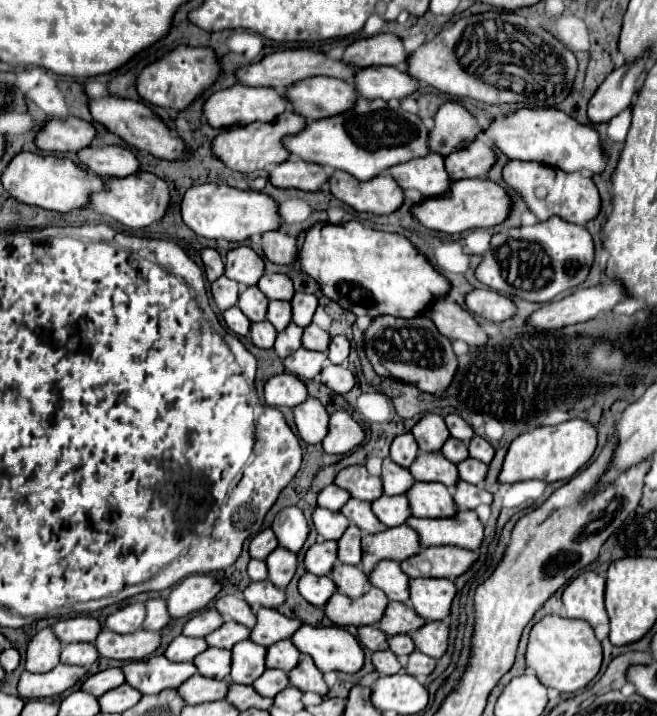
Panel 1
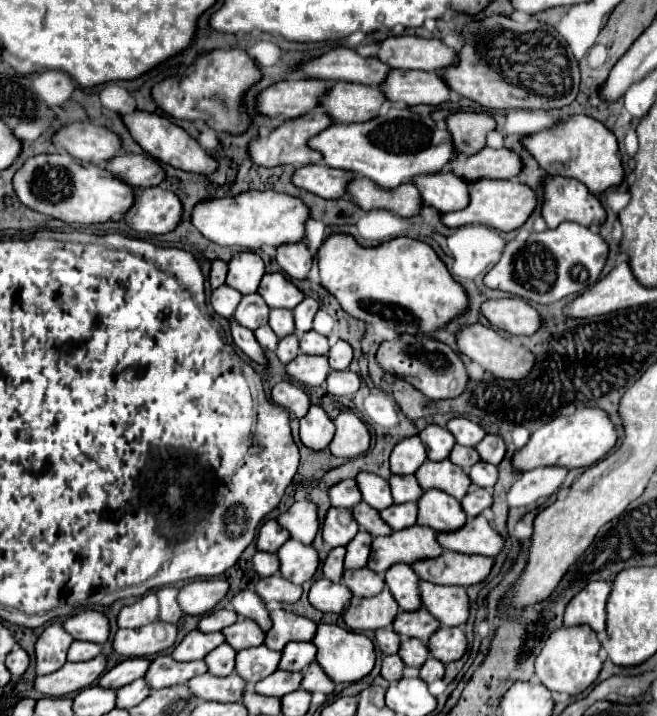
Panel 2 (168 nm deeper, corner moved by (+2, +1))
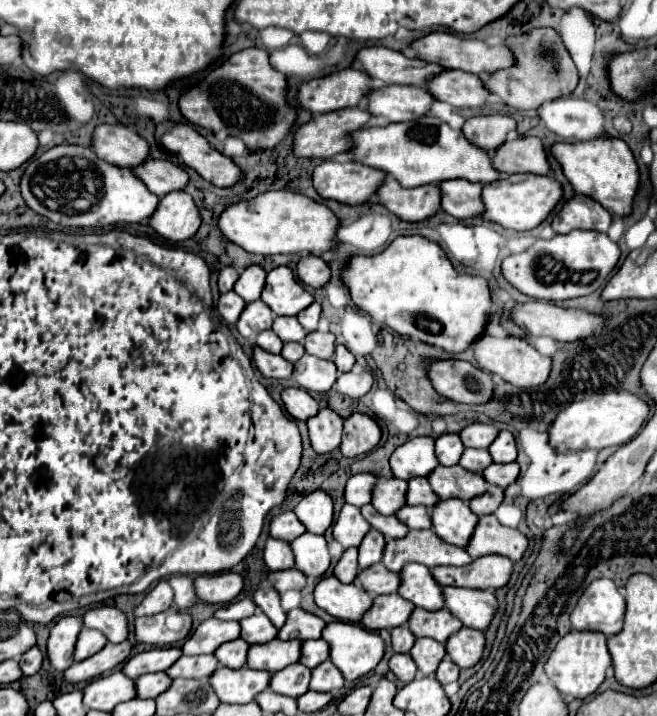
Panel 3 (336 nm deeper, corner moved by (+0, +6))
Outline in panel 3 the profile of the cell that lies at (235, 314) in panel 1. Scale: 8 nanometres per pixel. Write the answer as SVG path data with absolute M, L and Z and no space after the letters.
M254 344L252 356L254 356L256 368L258 368L266 378L284 380L284 378L290 378L290 376L292 376L292 362L284 360L280 354L276 356L276 354L264 352L260 346Z

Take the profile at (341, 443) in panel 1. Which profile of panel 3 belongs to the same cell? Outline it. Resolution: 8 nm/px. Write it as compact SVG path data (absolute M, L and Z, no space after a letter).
M352 414L344 420L340 452L346 458L368 454L380 442L380 426L368 414Z

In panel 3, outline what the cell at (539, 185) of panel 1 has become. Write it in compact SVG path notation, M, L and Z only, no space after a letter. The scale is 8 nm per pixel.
M574 194L554 216L552 228L556 234L566 234L574 228L606 232L610 222L612 222L612 216L604 206L594 202L590 196Z

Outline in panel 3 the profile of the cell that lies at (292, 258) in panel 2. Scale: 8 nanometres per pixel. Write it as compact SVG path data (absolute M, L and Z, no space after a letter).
M314 254L300 256L296 270L298 270L298 278L300 278L304 284L312 286L312 288L324 286L324 284L328 282L328 278L330 278L330 268L328 268L328 264L326 264L320 256L314 256Z

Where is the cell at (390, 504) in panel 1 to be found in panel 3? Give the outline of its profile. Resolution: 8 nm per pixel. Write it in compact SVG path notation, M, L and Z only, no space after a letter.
M406 504L406 506L402 506L394 516L396 516L400 522L404 522L408 528L424 530L424 528L430 528L430 526L432 526L432 522L430 522L430 518L428 518L428 512L426 512L426 508L424 508L422 504L418 504L418 506Z

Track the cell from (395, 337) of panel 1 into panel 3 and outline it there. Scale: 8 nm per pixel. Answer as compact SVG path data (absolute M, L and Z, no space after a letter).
M432 360L426 366L434 390L454 402L480 404L492 396L492 378L484 370L476 370L462 360Z

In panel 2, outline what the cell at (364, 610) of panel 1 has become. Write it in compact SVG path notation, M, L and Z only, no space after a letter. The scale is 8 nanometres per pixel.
M384 589L376 597L358 599L354 597L344 611L344 621L352 631L376 631L392 625L398 615L398 603L390 591Z

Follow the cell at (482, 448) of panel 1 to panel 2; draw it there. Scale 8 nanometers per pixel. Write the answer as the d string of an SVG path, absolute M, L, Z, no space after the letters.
M486 435L482 439L482 443L476 445L476 449L478 449L482 461L492 463L492 465L500 465L500 461L506 455L506 443L500 435Z

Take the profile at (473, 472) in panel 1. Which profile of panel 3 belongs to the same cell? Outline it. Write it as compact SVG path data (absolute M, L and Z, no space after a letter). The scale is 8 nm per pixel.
M510 462L510 464L490 464L490 466L484 468L482 476L484 476L484 480L488 484L506 488L510 482L514 482L518 478L518 464L516 462Z

